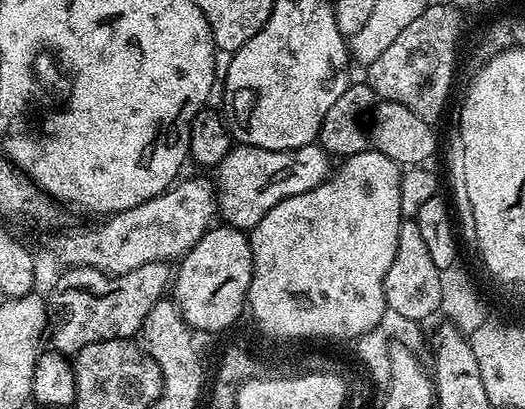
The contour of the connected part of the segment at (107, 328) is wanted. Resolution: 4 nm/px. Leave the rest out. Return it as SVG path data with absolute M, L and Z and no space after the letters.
M152 261L148 265L140 265L138 269L132 269L123 275L106 275L102 271L97 271L91 267L72 267L67 266L66 272L59 277L54 283L54 303L52 299L52 307L58 310L58 315L62 320L58 323L58 328L54 331L53 350L59 351L61 355L73 357L78 354L80 349L84 349L84 345L92 345L92 341L112 341L113 339L134 339L141 332L144 321L148 317L148 313L152 313L152 303L157 303L159 299L167 294L168 288L172 283L172 267L169 262L161 263L160 261Z

